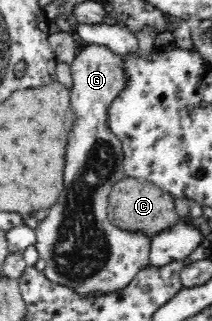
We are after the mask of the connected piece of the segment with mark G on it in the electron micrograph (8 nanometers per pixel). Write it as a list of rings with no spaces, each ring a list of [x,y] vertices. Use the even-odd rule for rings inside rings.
[[[86,43],[84,46],[81,46],[76,51],[73,61],[70,63],[70,70],[72,75],[73,84],[70,87],[71,95],[71,105],[77,113],[77,123],[73,125],[71,129],[71,137],[69,137],[69,147],[67,147],[67,165],[65,165],[65,189],[61,191],[59,195],[59,203],[55,203],[51,209],[45,215],[45,218],[41,219],[38,223],[38,226],[34,229],[36,235],[36,245],[34,246],[39,253],[39,257],[44,259],[46,262],[46,267],[44,269],[44,274],[47,278],[53,280],[53,282],[61,283],[63,285],[69,285],[77,292],[85,295],[92,294],[93,292],[99,291],[101,294],[107,294],[109,292],[120,290],[122,287],[125,287],[132,279],[141,271],[145,269],[150,263],[150,250],[151,250],[151,236],[147,233],[122,233],[121,229],[115,227],[108,220],[108,195],[111,193],[112,186],[119,181],[122,181],[126,178],[124,171],[124,154],[122,151],[121,142],[117,140],[115,135],[111,134],[111,129],[108,126],[108,109],[111,102],[127,87],[129,83],[129,74],[125,70],[125,59],[126,56],[117,53],[116,51],[111,50],[107,46],[103,46],[97,43]]]

